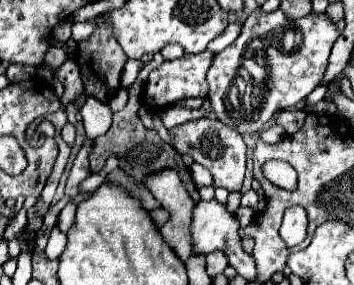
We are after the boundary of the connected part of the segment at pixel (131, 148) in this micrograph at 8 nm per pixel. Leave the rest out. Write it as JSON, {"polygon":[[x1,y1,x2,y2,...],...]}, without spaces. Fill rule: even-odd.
{"polygon":[[155,53,149,67,142,69,139,72,137,81,129,87,129,101,127,101,125,109,113,113,113,125,111,125,111,129,109,129,105,135,101,135,101,137,95,139,95,147,93,147,91,155,89,155,91,171,99,171,99,169,105,165,107,157,113,155,113,153,119,155,121,167,123,167,129,175,133,175,135,181,141,181,141,183,143,183,143,177,145,177,147,173,153,173,153,171,159,171,159,169,165,169,165,167,173,167,173,169,179,173,181,181,185,183,185,189,189,191,189,195,191,195,193,199,199,199,197,187,195,187,195,183,191,181,191,171,185,167,181,155,179,155,169,143,163,143,161,137,159,137,155,131,147,129,147,127,141,123,141,119,137,117,137,111,139,111,139,107,141,107,141,103,143,103,143,87,145,87,149,73,161,66,163,62,164,59,161,53]]}

